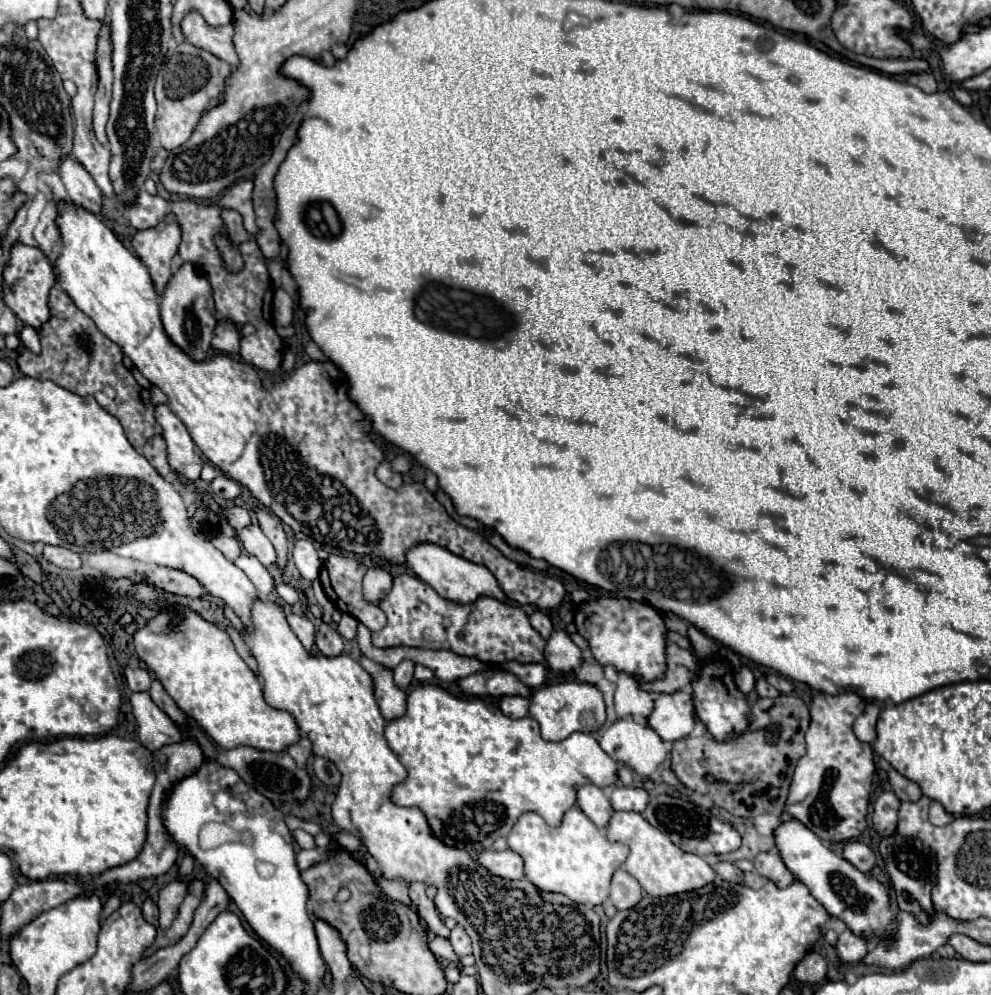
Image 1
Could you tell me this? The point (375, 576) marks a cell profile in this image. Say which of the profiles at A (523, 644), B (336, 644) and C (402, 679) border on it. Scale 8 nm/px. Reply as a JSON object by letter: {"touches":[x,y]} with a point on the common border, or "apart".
{"A":{"touches":[390,589]},"B":"apart","C":"apart"}

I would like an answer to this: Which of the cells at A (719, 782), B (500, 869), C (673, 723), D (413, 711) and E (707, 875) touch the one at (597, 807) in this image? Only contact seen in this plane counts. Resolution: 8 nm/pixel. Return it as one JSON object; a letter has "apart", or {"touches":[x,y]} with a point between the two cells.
{"A":"apart","B":"apart","C":"apart","D":{"touches":[585,784]},"E":{"touches":[608,821]}}

